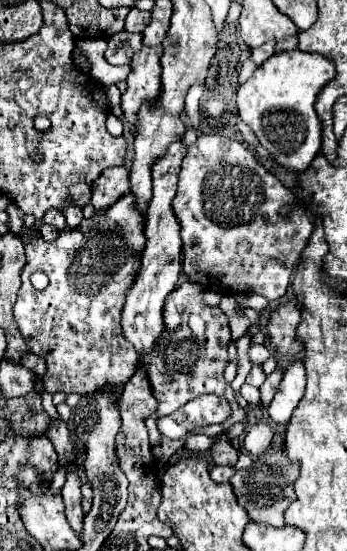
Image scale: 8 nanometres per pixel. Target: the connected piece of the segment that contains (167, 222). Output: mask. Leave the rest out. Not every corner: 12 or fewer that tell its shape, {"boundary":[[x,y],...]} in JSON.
{"boundary":[[182,141],[152,167],[142,267],[126,295],[122,333],[138,355],[164,331],[180,277],[172,211]]}

